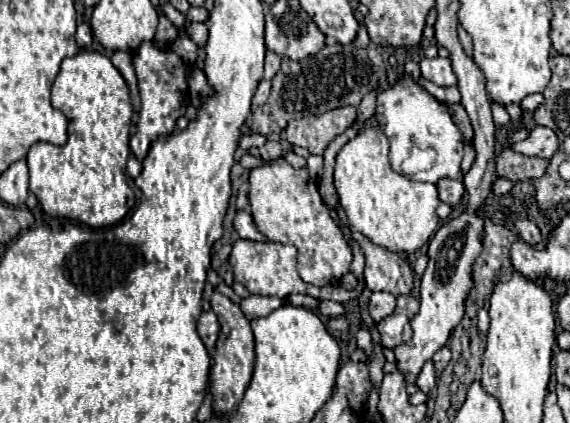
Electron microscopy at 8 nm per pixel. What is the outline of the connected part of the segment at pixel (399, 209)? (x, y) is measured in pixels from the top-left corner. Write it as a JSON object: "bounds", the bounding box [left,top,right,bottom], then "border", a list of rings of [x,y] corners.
{"bounds":[334,125,440,253],"border":[[[376,125],[360,129],[360,133],[340,149],[336,155],[334,185],[350,229],[362,233],[372,243],[388,251],[412,253],[438,229],[436,207],[440,205],[440,199],[436,185],[416,183],[394,173],[388,163],[388,139]]]}

